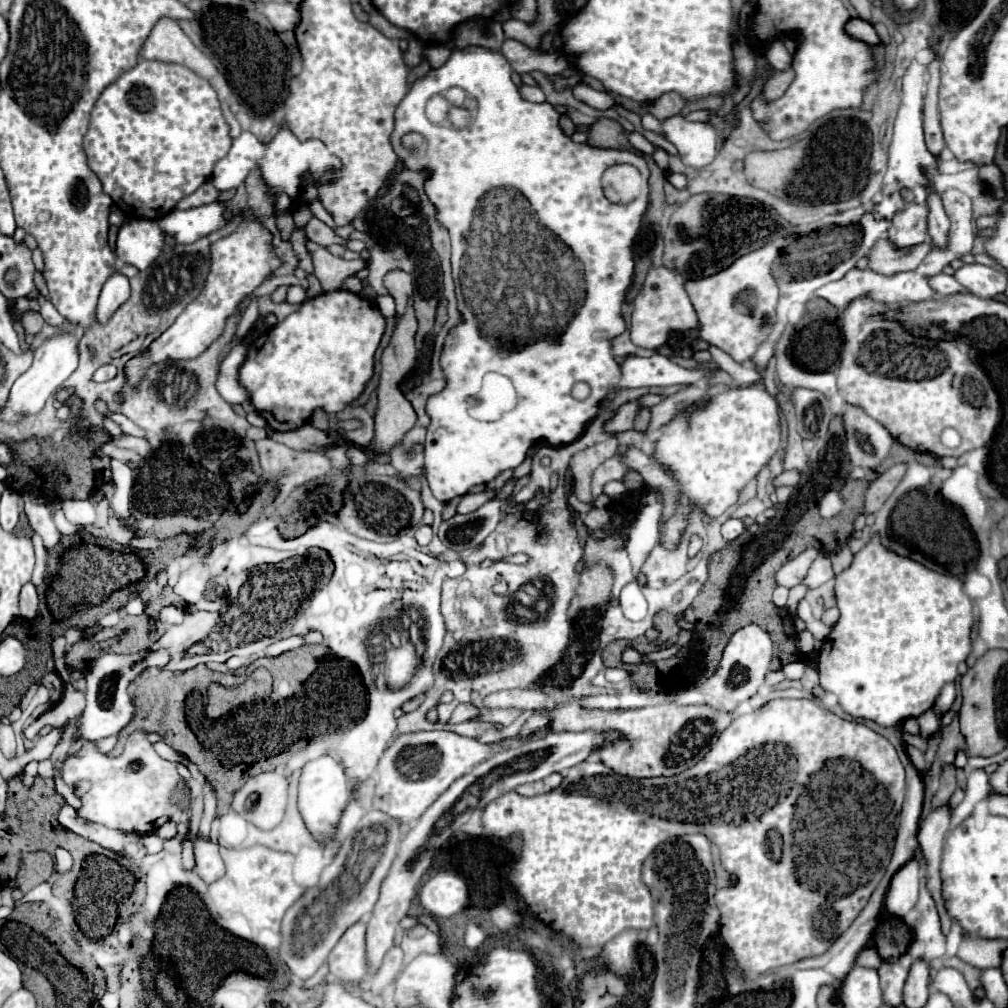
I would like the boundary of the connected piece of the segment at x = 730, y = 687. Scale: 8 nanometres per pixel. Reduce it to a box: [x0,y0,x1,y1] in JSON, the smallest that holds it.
[703,625,773,713]

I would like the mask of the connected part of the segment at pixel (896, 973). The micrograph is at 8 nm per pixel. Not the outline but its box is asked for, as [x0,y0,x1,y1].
[879,953,913,1007]

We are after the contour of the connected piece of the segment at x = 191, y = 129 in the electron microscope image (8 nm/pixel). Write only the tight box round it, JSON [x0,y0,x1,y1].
[83,61,231,219]

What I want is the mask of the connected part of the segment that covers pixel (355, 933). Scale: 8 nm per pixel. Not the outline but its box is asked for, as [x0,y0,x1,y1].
[329,921,369,983]

